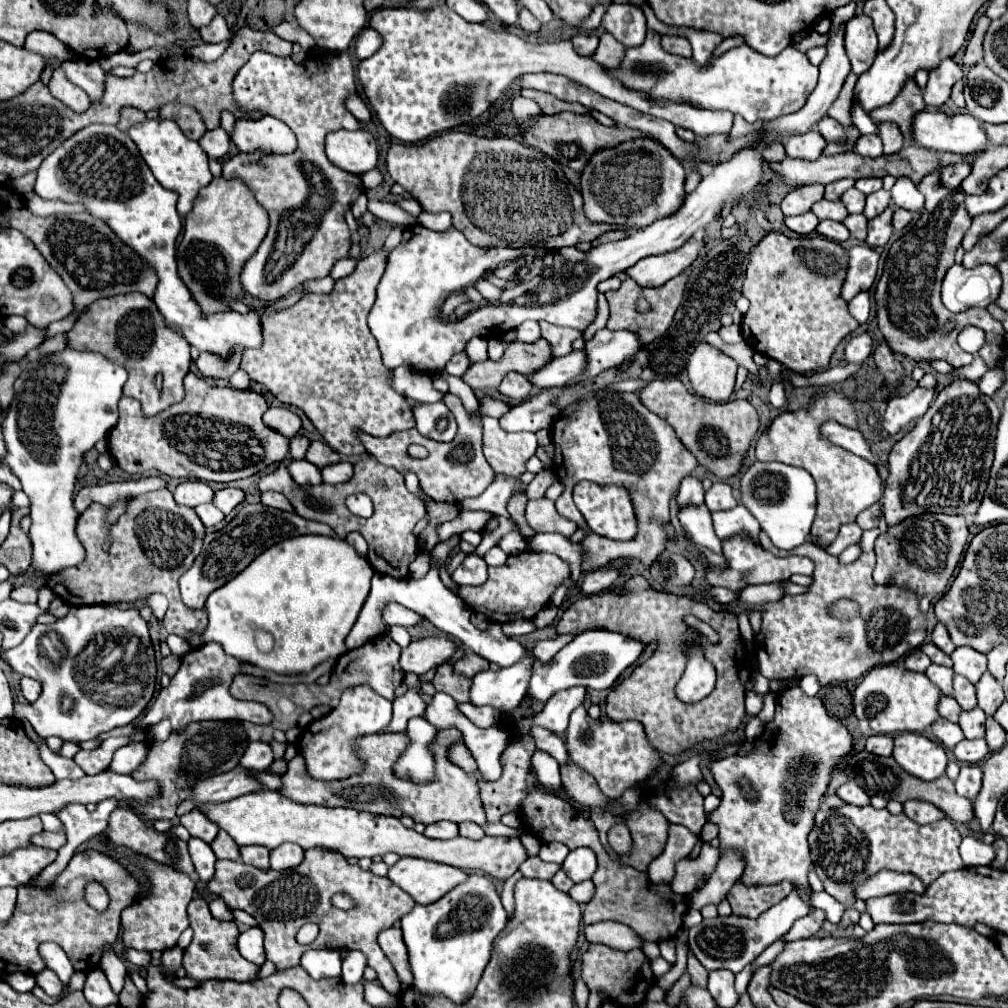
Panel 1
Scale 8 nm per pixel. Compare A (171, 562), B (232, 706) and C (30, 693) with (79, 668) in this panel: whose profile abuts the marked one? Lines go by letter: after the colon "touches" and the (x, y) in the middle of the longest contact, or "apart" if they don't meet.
A: touches (89, 604)
B: touches (144, 711)
C: touches (40, 686)

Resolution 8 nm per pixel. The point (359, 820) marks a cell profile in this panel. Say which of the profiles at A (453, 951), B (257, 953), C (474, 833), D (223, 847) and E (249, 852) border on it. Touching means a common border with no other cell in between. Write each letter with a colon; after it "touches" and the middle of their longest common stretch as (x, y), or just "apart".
A: touches (482, 872)
B: apart
C: touches (472, 839)
D: touches (231, 836)
E: touches (257, 844)

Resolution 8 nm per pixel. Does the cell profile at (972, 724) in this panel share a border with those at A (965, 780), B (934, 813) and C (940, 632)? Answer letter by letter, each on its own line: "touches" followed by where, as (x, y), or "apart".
A: apart
B: apart
C: apart

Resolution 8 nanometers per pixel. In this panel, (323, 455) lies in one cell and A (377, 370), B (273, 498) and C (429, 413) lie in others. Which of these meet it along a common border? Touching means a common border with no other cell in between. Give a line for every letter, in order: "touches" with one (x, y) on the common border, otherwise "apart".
A: touches (331, 447)
B: apart
C: apart

